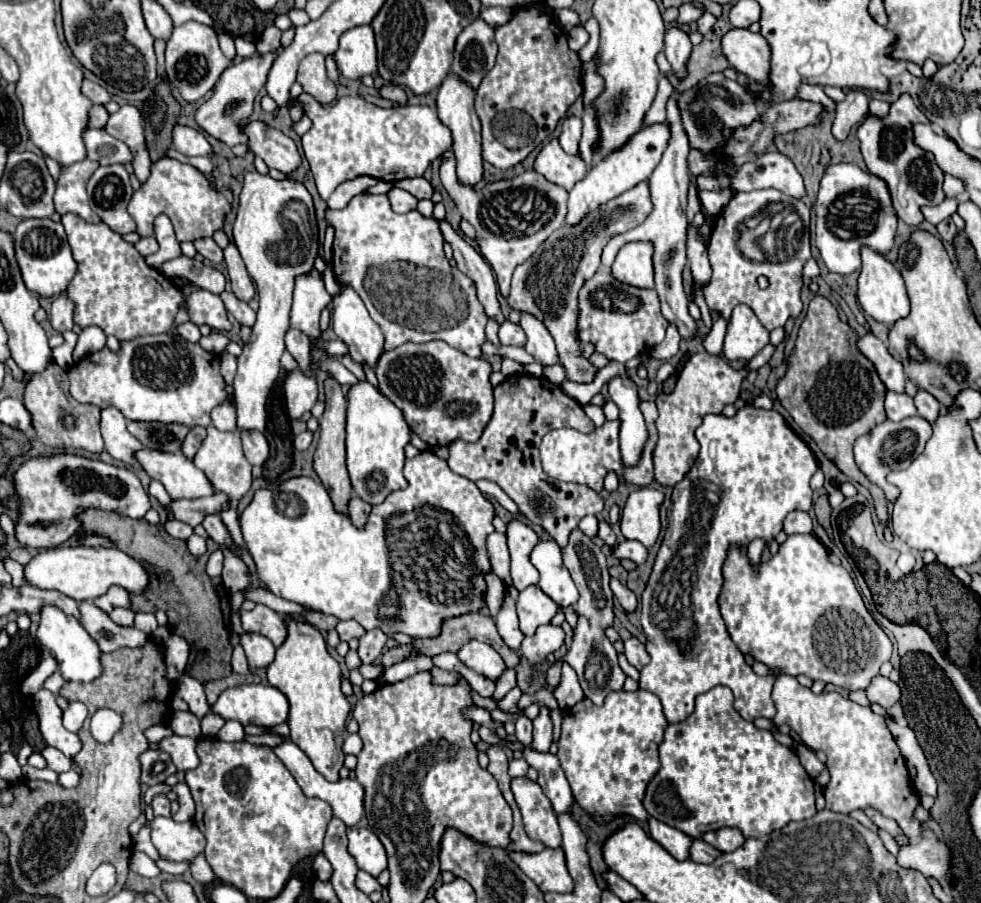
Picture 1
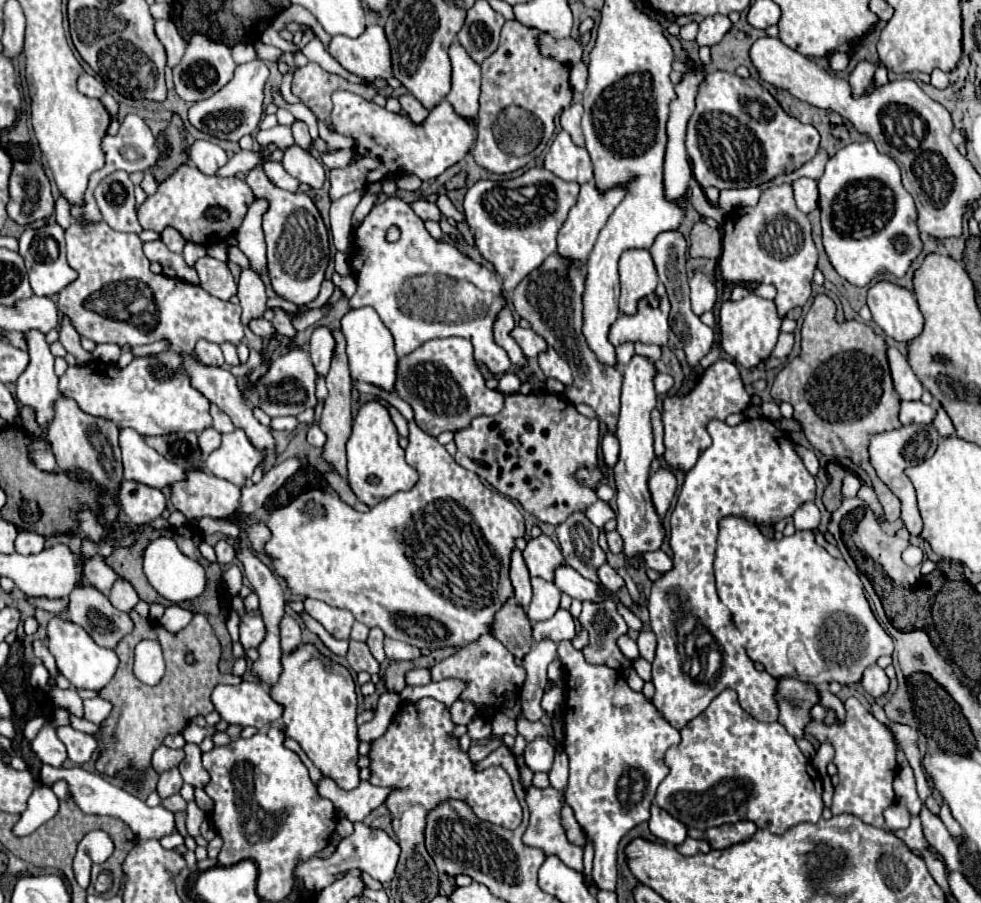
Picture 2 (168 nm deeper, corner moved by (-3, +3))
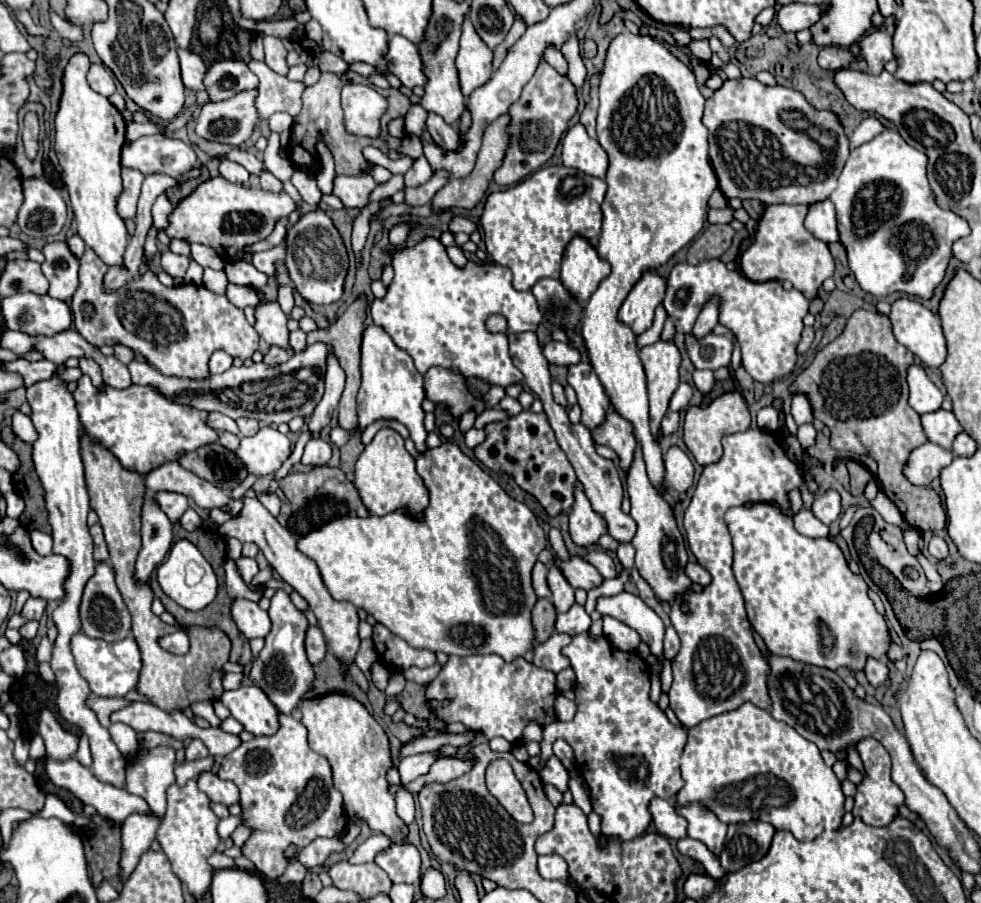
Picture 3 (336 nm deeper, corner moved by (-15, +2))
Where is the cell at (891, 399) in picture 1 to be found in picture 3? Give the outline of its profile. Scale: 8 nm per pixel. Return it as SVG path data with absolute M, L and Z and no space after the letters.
M936 410L936 412L928 412L920 416L924 434L928 436L930 442L940 444L942 448L950 448L952 440L956 438L958 432L962 432L962 426L958 424L956 416L948 410Z

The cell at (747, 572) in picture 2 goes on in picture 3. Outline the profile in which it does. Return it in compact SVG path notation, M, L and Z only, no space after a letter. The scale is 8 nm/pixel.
M772 504L730 508L726 512L726 524L734 544L732 570L742 590L748 618L772 654L828 670L848 668L852 672L862 670L868 658L880 660L886 656L892 646L886 620L870 600L868 584L860 574L854 574L848 568L846 558L834 540L798 534L792 526L792 516L780 512L780 508Z

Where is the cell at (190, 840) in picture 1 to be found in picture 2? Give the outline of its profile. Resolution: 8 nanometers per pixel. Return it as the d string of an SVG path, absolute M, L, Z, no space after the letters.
M42 765L40 771L40 779L44 785L54 785L56 781L66 781L70 795L74 799L74 803L88 815L106 815L106 817L116 817L120 821L124 821L138 839L160 839L164 835L170 835L176 831L176 823L174 823L174 815L164 809L162 805L158 807L148 807L144 801L140 801L138 797L130 795L128 791L112 785L110 781L106 781L104 777L96 775L96 773L88 773L82 767L52 767L52 765Z

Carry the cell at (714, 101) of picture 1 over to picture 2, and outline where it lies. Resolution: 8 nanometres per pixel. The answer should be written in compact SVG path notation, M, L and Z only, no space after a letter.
M712 71L706 73L698 85L696 109L688 121L686 131L686 151L692 159L692 173L696 181L706 187L716 189L744 189L758 187L772 181L782 173L792 173L808 163L820 147L820 133L814 125L800 123L796 117L790 117L780 103L764 89L756 79L740 79L734 73Z

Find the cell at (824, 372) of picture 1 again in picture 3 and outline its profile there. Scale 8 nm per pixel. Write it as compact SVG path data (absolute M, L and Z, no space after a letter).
M856 310L846 322L846 330L824 350L820 350L812 360L812 364L796 376L796 380L790 384L790 394L804 394L808 398L814 418L830 428L830 446L834 450L868 454L878 462L876 476L880 478L882 490L898 506L898 510L902 512L904 520L910 526L918 530L938 530L938 528L944 528L946 524L946 514L940 498L930 488L912 486L902 474L902 466L910 450L926 442L920 416L908 404L906 370L912 362L914 362L914 354L906 346L896 342L888 316Z

